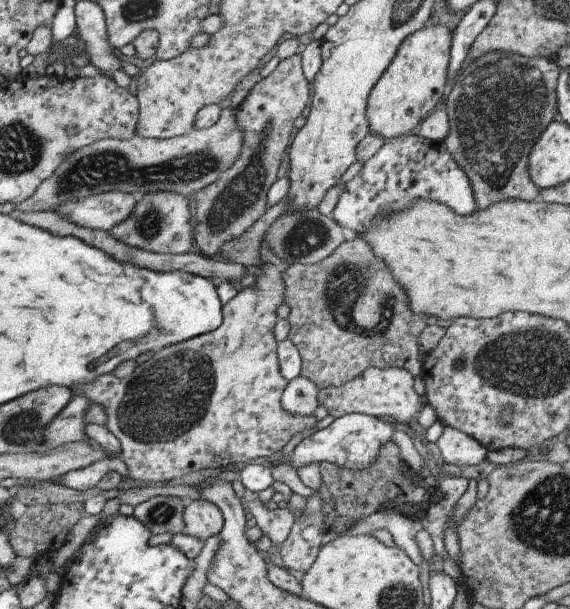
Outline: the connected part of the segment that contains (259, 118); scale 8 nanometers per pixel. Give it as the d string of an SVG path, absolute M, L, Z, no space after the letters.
M292 54L280 60L272 73L256 82L243 100L236 106L235 119L242 132L242 141L238 157L232 162L226 172L222 172L214 182L199 189L194 194L194 228L192 242L198 246L198 253L205 256L217 256L219 247L225 241L235 240L251 227L265 211L267 191L276 181L278 165L282 161L284 149L290 141L292 123L302 113L308 103L308 82L301 72L301 55Z

